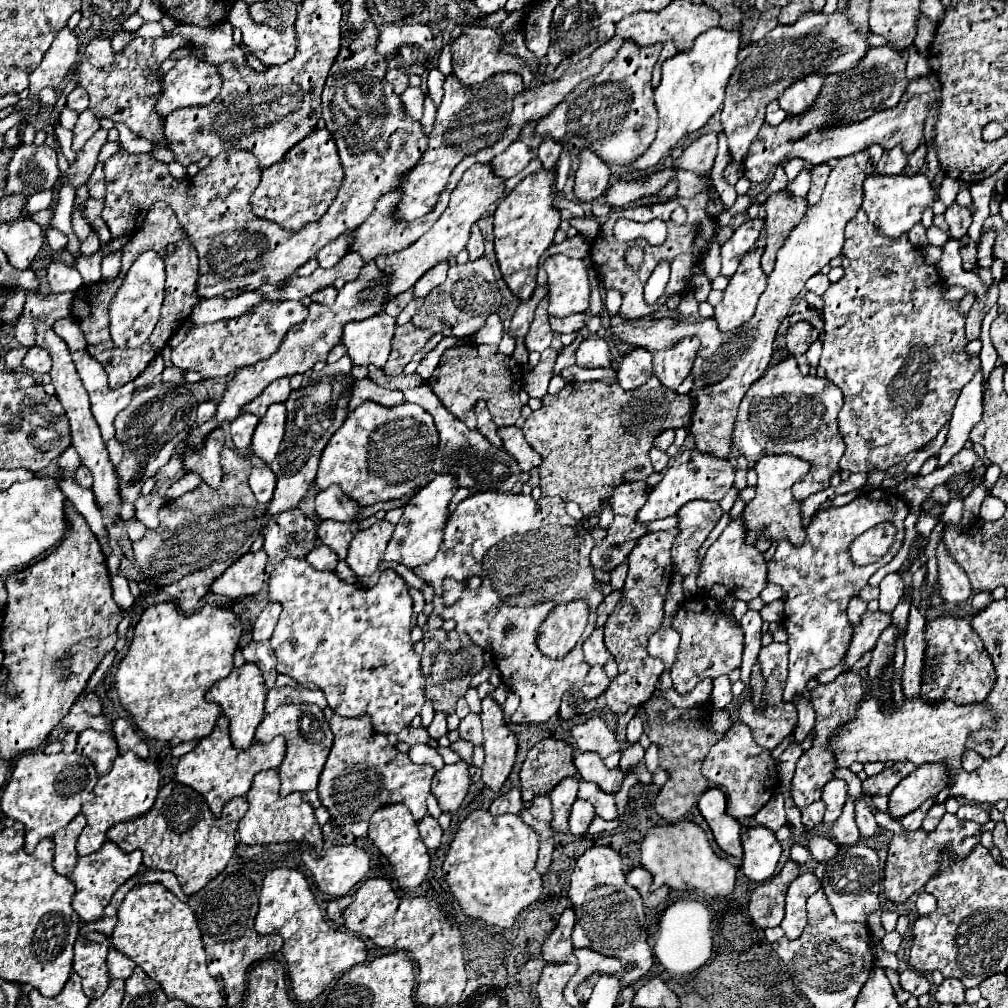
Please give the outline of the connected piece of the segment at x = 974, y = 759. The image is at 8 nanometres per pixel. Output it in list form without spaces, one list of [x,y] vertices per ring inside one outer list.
[[[965,750],[962,756],[962,768],[967,772],[971,772],[979,768],[983,761],[984,758],[979,756],[977,752],[973,752],[973,750]]]

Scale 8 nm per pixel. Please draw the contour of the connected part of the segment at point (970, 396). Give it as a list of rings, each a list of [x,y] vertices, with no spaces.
[[[981,370],[973,376],[973,380],[963,388],[955,410],[953,418],[949,422],[949,432],[947,432],[947,442],[945,446],[937,452],[937,466],[943,468],[951,462],[951,458],[963,450],[965,442],[969,440],[971,428],[979,424],[981,414],[983,414],[983,390],[981,390],[983,374]]]

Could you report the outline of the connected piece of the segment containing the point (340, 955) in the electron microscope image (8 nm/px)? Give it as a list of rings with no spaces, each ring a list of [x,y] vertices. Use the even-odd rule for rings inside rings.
[[[277,868],[267,872],[259,894],[259,912],[255,918],[257,934],[275,932],[283,938],[283,956],[289,966],[289,978],[293,994],[299,1002],[315,1000],[333,980],[345,972],[363,964],[367,948],[361,938],[345,928],[333,928],[331,922],[321,914],[319,904],[299,870]]]

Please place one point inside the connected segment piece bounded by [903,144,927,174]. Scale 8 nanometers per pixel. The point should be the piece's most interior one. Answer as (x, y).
(917, 160)

